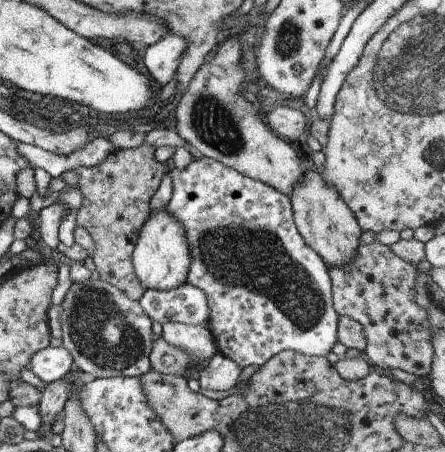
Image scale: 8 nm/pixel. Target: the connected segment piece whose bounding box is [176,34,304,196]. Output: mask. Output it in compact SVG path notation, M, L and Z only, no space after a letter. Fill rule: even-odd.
M234 34L223 35L221 43L207 61L198 68L188 85L188 90L179 98L176 107L177 133L195 147L199 154L213 158L248 178L264 182L276 188L278 192L291 196L294 186L300 184L304 178L300 160L290 143L279 138L265 120L260 118L258 104L253 100L253 96L246 92L246 74L241 67L241 58L242 48L239 38Z

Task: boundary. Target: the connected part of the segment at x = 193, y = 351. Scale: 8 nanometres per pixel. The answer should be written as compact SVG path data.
M166 322L163 338L168 344L182 348L196 364L205 365L217 353L216 340L207 327Z

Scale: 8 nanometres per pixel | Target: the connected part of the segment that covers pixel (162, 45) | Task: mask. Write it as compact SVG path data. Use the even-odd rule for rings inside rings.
M174 33L166 34L156 44L143 48L144 64L161 89L173 80L186 48L188 42Z

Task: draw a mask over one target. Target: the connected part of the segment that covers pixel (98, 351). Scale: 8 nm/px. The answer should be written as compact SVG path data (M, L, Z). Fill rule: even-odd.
M102 278L73 283L61 303L60 312L63 347L74 358L74 369L92 374L96 379L140 377L153 369L149 359L153 342L152 319L144 312L139 301L128 298L120 288Z

